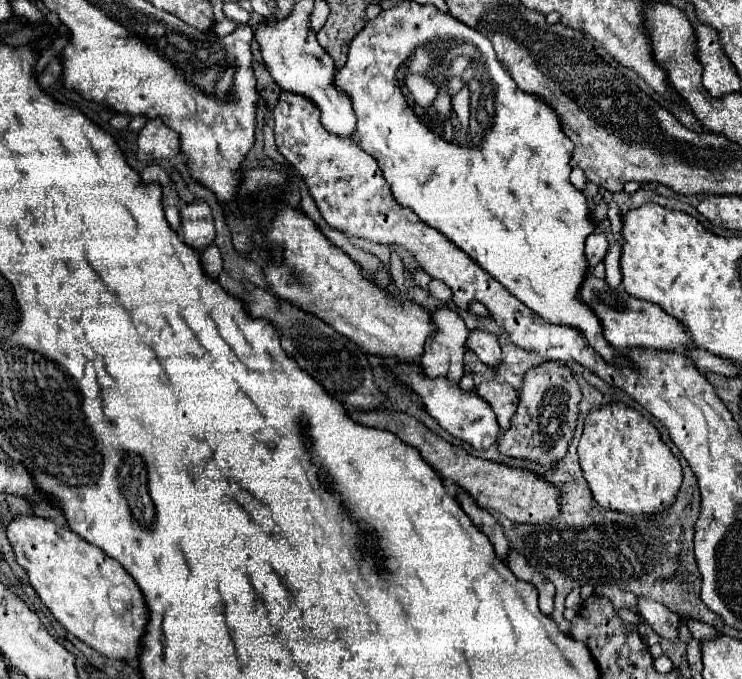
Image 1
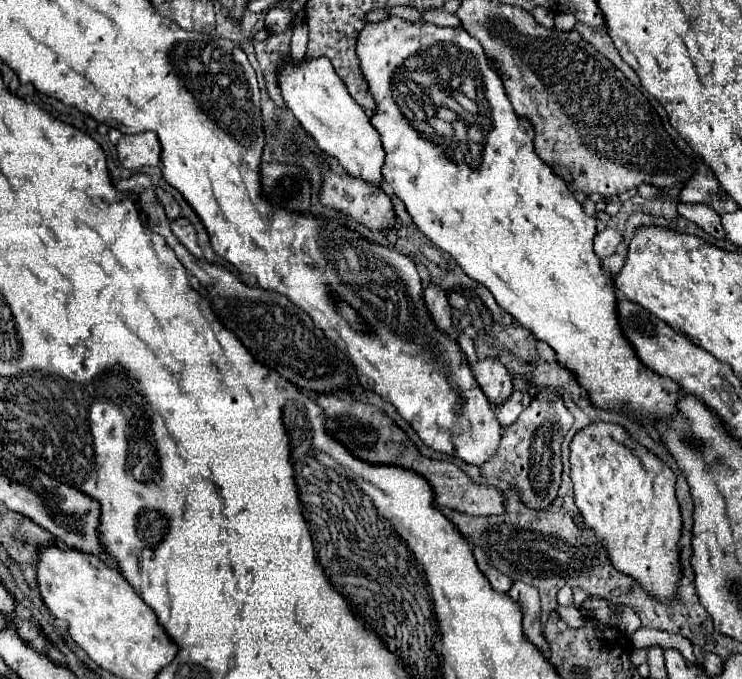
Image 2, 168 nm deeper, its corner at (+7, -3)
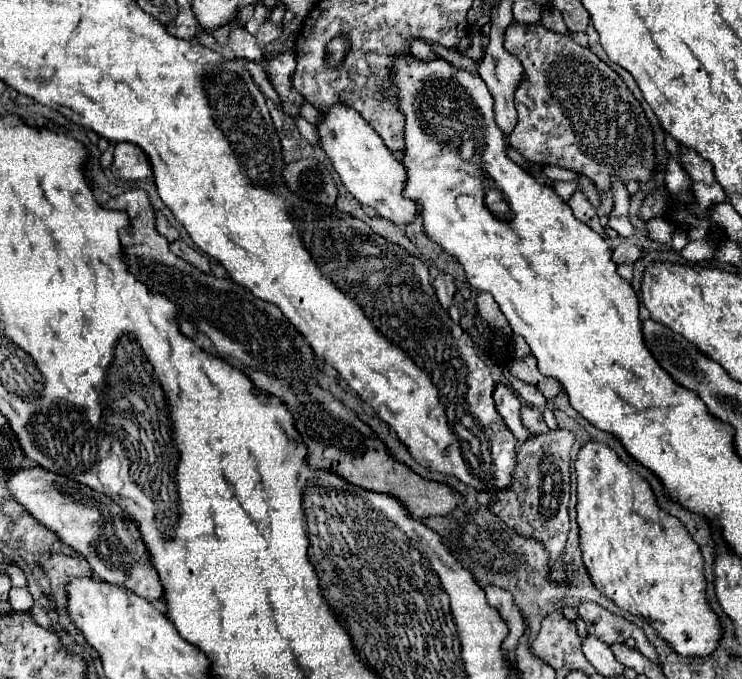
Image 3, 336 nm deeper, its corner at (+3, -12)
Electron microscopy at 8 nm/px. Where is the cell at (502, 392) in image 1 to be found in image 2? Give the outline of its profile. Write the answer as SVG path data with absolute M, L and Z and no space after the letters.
M512 391L512 395L508 399L504 399L504 403L492 403L492 411L494 411L498 423L502 427L508 427L510 423L514 423L518 419L518 415L528 407L530 399L532 397L526 391Z

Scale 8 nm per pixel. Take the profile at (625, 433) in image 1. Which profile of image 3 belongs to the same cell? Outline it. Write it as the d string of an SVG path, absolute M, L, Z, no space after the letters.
M586 442L576 456L576 478L578 478L578 528L582 562L588 570L592 584L608 596L618 608L648 620L654 632L674 648L680 656L706 658L710 656L720 638L722 624L716 612L710 608L706 598L704 560L700 546L690 538L678 518L668 516L656 506L654 492L646 480L632 472L618 454L602 442Z

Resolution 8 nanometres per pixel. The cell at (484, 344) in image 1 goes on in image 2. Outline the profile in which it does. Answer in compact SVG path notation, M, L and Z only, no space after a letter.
M498 359L478 361L476 365L470 365L470 367L472 367L472 373L474 373L478 385L482 387L484 395L492 403L504 401L514 391L508 369Z

